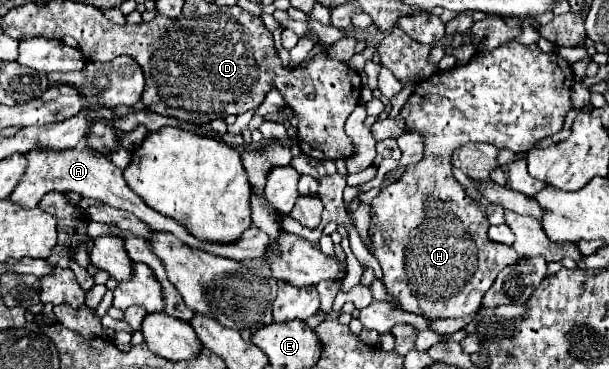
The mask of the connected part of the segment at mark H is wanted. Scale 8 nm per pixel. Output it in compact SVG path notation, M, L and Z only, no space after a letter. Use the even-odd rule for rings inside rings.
M507 42L493 50L477 52L469 64L455 66L445 72L435 72L417 84L413 96L399 116L405 116L407 130L419 132L425 138L423 162L407 166L399 182L383 186L371 202L371 252L383 268L383 284L407 312L421 314L429 320L475 316L481 308L483 294L493 286L497 274L521 260L507 244L495 244L487 236L487 220L465 190L451 176L451 154L455 148L469 142L487 142L495 148L507 148L523 154L537 140L557 134L563 128L563 118L571 110L569 90L575 80L571 64L559 54L545 54L537 44L525 46Z

